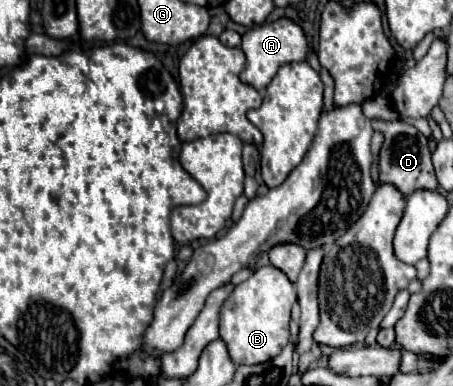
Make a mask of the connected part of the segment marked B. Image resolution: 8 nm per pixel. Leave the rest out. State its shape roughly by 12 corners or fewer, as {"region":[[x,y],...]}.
{"region":[[261,266],[221,308],[235,366],[269,362],[289,342],[289,278]]}

